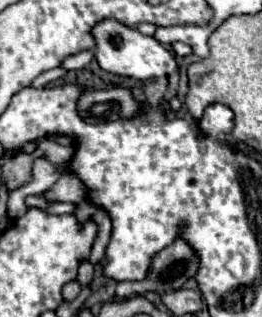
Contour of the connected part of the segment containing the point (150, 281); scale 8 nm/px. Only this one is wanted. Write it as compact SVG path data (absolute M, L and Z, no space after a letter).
M175 241L171 247L163 249L153 257L149 273L143 281L139 283L121 281L117 285L117 299L143 295L147 291L169 293L181 289L181 285L195 275L197 267L199 261L193 249L185 241Z

